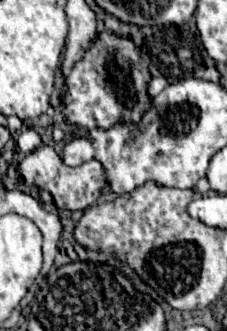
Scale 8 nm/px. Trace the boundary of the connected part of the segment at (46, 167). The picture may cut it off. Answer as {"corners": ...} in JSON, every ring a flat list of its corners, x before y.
{"corners":[[40,146,38,150,30,152,18,164,18,172,28,186,36,186,40,190,50,192,58,210,84,210,98,200,104,188,104,170,100,168,100,164,96,164,96,160,86,162,78,168,68,168,62,164,60,156,50,146]]}

